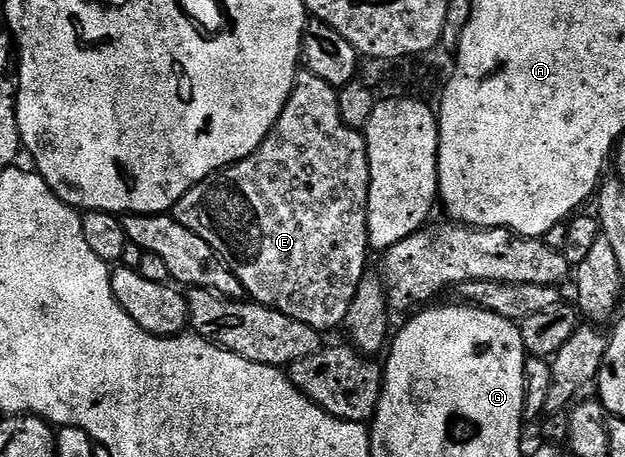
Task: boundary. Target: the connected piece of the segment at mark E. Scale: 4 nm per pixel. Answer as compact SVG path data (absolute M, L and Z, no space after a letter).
M306 70L300 71L295 78L295 88L285 102L285 110L277 118L273 130L261 142L261 146L253 154L243 160L223 168L220 172L212 172L197 186L193 186L175 203L173 215L185 230L193 230L197 238L205 238L209 246L233 270L235 277L241 282L244 293L254 303L263 304L266 308L275 308L281 314L293 318L297 322L305 322L305 326L313 326L320 334L327 334L330 328L339 328L344 318L349 314L349 306L353 302L353 294L357 294L357 286L361 286L361 278L368 271L367 254L369 247L367 241L367 203L369 202L370 166L369 154L366 150L364 133L357 128L345 126L341 122L341 110L337 106L339 97L337 89L329 82L317 78L317 74Z

